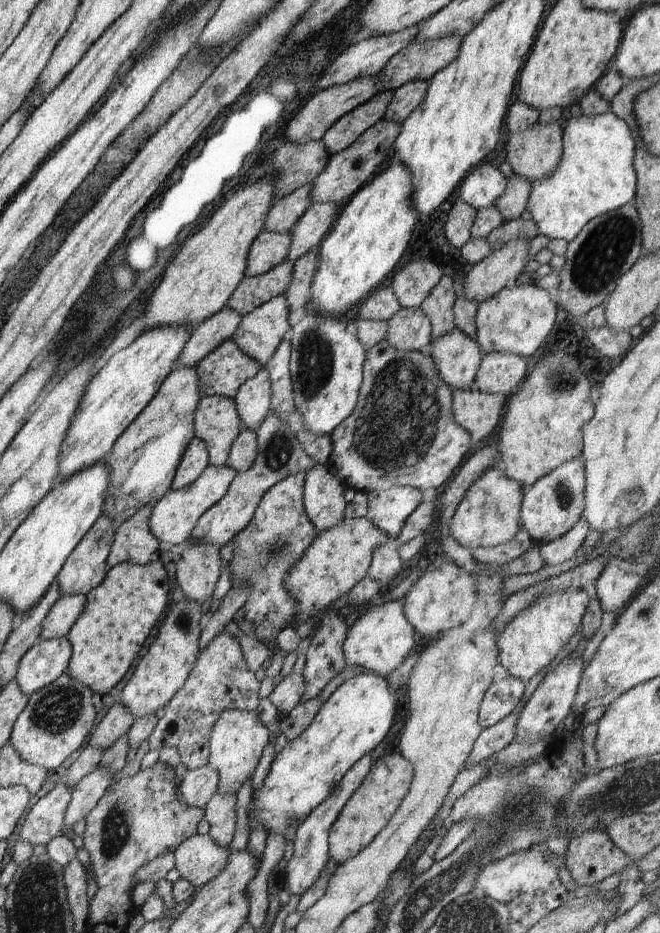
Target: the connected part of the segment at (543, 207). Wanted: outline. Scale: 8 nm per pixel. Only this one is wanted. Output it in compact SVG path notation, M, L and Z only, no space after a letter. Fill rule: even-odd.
M611 110L596 116L571 117L563 128L562 140L562 156L555 169L548 176L531 182L527 210L532 214L539 234L548 236L550 241L562 239L570 242L593 218L632 203L637 183L633 167L637 144L630 127Z

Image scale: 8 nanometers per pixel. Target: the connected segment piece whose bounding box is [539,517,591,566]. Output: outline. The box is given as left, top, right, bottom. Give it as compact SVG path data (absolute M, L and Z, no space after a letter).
M581 517L580 520L560 538L549 543L540 545L539 553L542 555L545 564L560 564L570 560L583 545L584 539L589 535L591 528L589 522Z

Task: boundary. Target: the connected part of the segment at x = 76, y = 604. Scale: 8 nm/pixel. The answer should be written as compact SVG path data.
M84 595L61 596L42 621L39 641L66 637L79 614L82 614L86 599Z

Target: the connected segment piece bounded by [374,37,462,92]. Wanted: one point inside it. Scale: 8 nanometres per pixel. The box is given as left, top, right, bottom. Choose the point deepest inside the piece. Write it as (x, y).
(420, 61)

